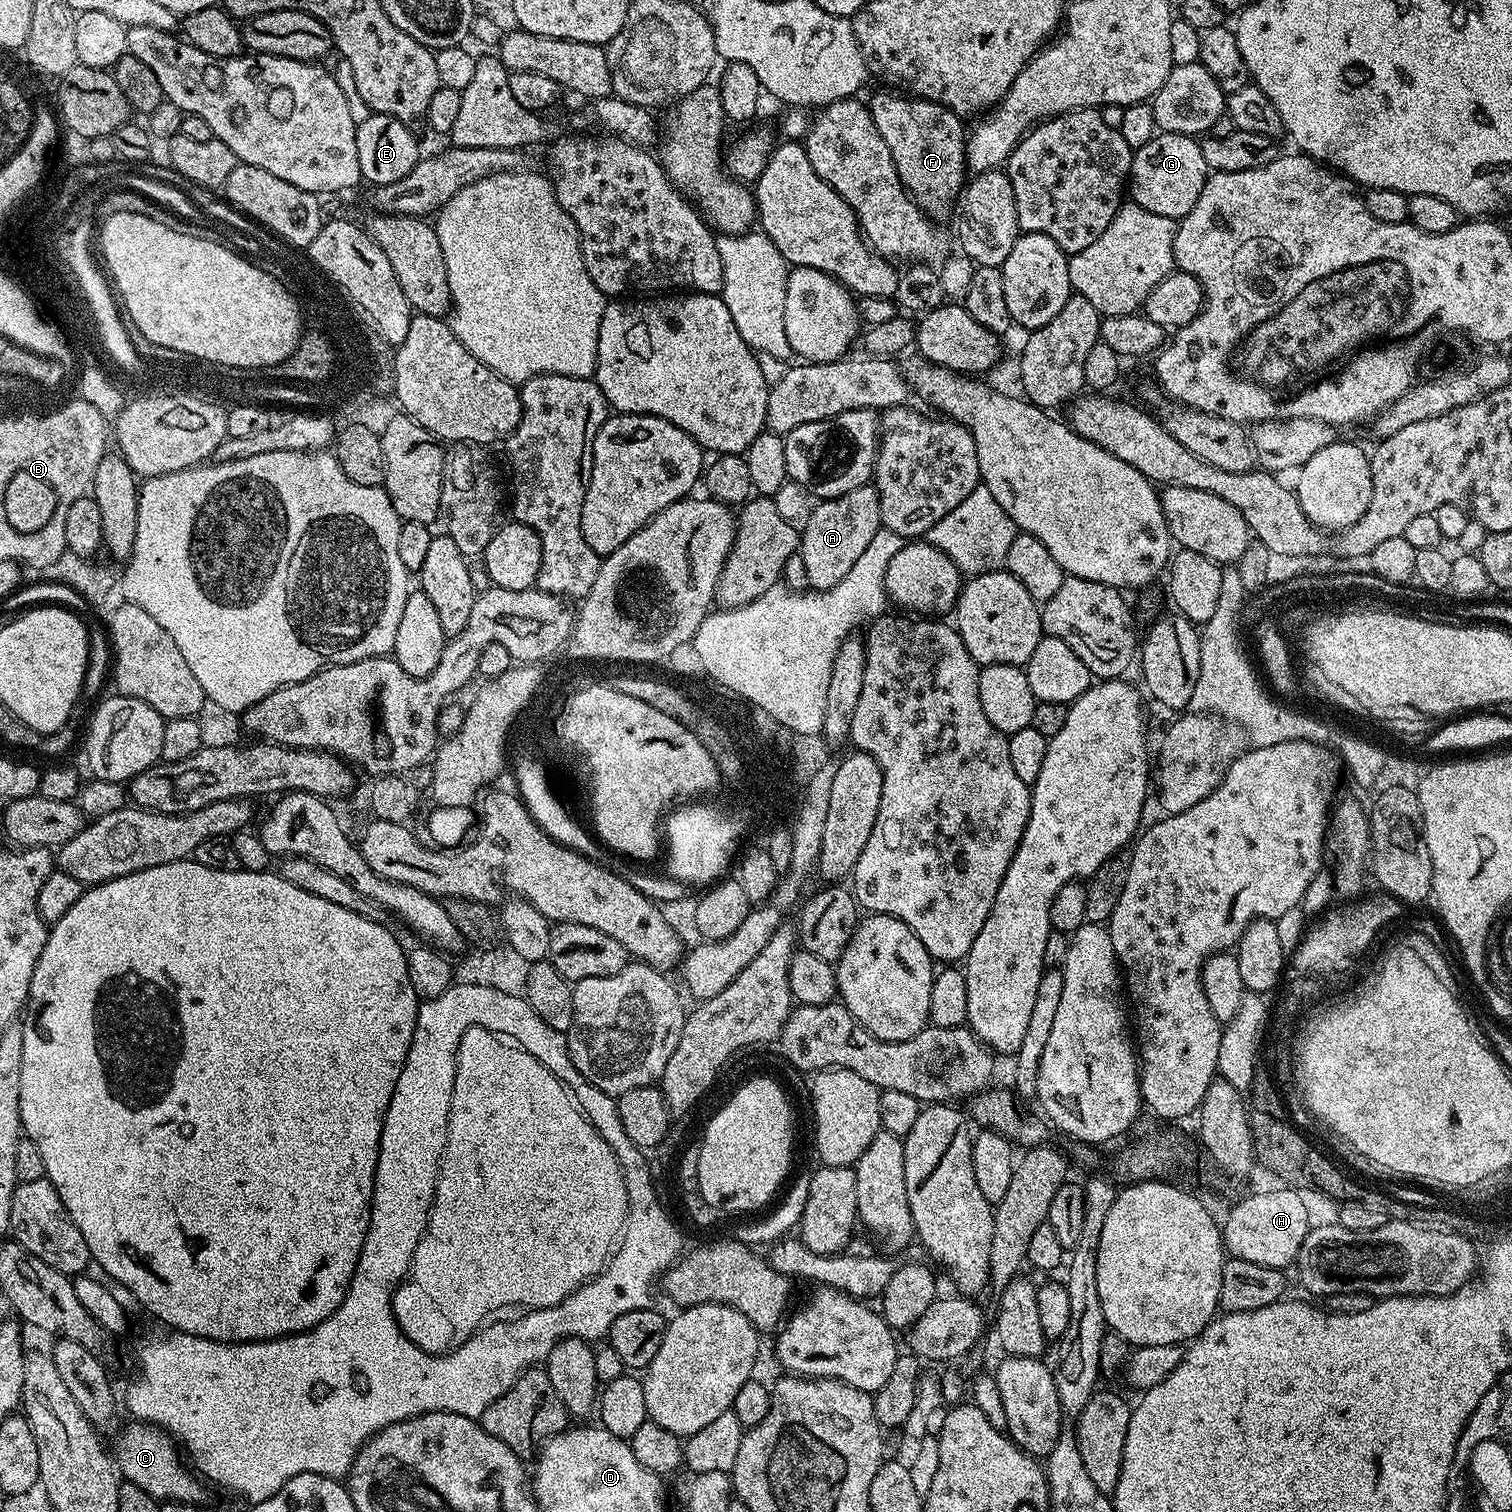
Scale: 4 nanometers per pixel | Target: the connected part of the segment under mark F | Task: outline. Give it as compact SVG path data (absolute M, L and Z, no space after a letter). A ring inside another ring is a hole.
M890 90L880 91L884 92L869 98L868 105L878 132L890 147L899 180L928 216L943 220L954 210L966 184L967 145L963 119L956 112L930 100Z

